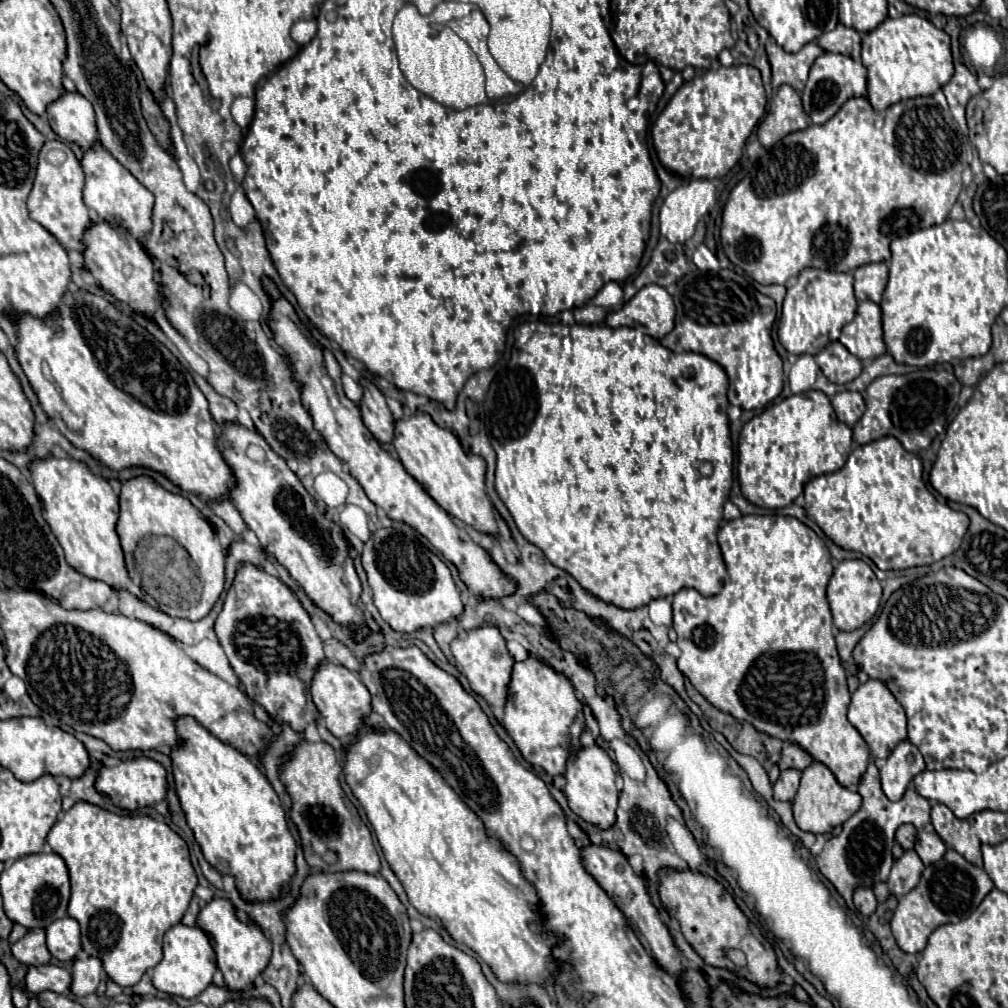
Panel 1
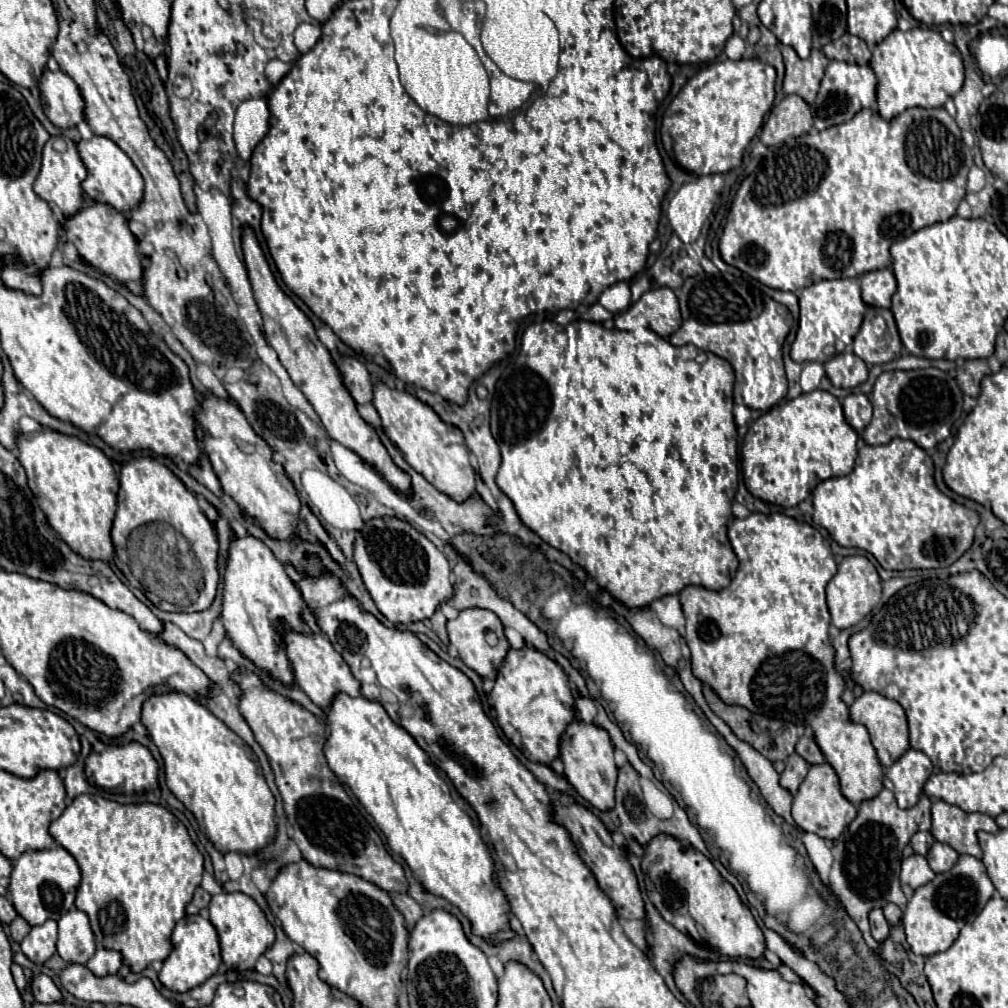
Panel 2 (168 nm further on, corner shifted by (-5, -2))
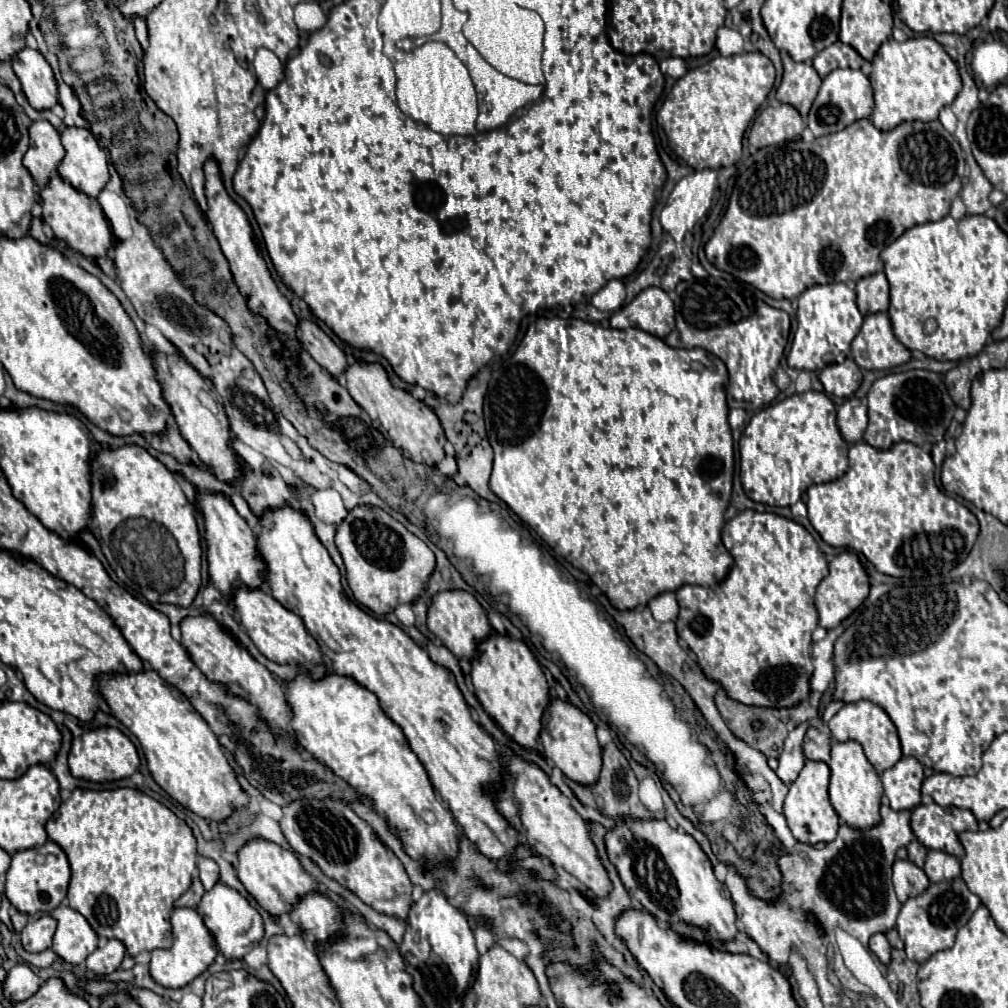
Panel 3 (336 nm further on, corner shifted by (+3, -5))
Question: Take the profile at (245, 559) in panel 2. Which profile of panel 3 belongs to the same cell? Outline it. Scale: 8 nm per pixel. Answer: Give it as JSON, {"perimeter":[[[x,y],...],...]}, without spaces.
{"perimeter":[[[195,491],[195,503],[199,505],[205,519],[205,541],[207,541],[207,563],[209,575],[215,587],[221,591],[223,601],[229,603],[231,593],[239,587],[261,587],[265,577],[265,563],[257,553],[255,533],[247,521],[237,513],[233,503],[223,493]]]}

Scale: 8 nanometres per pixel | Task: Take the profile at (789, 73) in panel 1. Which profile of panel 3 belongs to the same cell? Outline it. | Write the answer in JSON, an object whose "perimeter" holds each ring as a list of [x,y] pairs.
{"perimeter":[[[781,51],[783,59],[783,81],[777,89],[777,99],[781,103],[793,105],[803,117],[807,117],[813,99],[821,87],[821,77],[813,69],[811,63],[795,63],[785,51]]]}

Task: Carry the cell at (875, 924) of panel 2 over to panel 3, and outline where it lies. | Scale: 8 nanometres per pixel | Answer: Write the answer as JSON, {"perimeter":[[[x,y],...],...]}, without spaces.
{"perimeter":[[[877,933],[877,935],[871,937],[869,949],[879,957],[879,961],[881,961],[883,965],[889,965],[889,959],[891,959],[891,945],[889,945],[889,941],[885,939],[883,933]]]}

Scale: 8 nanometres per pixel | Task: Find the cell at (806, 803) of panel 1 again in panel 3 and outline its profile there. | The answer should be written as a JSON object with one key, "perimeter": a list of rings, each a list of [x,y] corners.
{"perimeter":[[[805,761],[803,771],[799,773],[797,781],[791,783],[789,793],[785,797],[783,803],[783,815],[787,819],[787,825],[793,833],[793,837],[799,843],[809,843],[809,845],[817,845],[817,843],[829,843],[835,839],[837,835],[837,827],[839,827],[839,817],[829,801],[827,795],[827,787],[829,787],[829,767],[827,763],[821,761]]]}

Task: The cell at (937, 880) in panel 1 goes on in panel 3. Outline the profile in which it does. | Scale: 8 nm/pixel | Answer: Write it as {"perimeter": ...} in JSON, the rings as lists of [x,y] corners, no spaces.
{"perimeter":[[[961,877],[955,881],[933,883],[925,893],[911,897],[901,907],[899,917],[897,917],[897,931],[905,943],[907,957],[917,963],[923,963],[937,951],[953,947],[957,931],[971,919],[971,915],[975,913],[979,903],[981,903],[979,897],[967,889],[967,885]]]}

